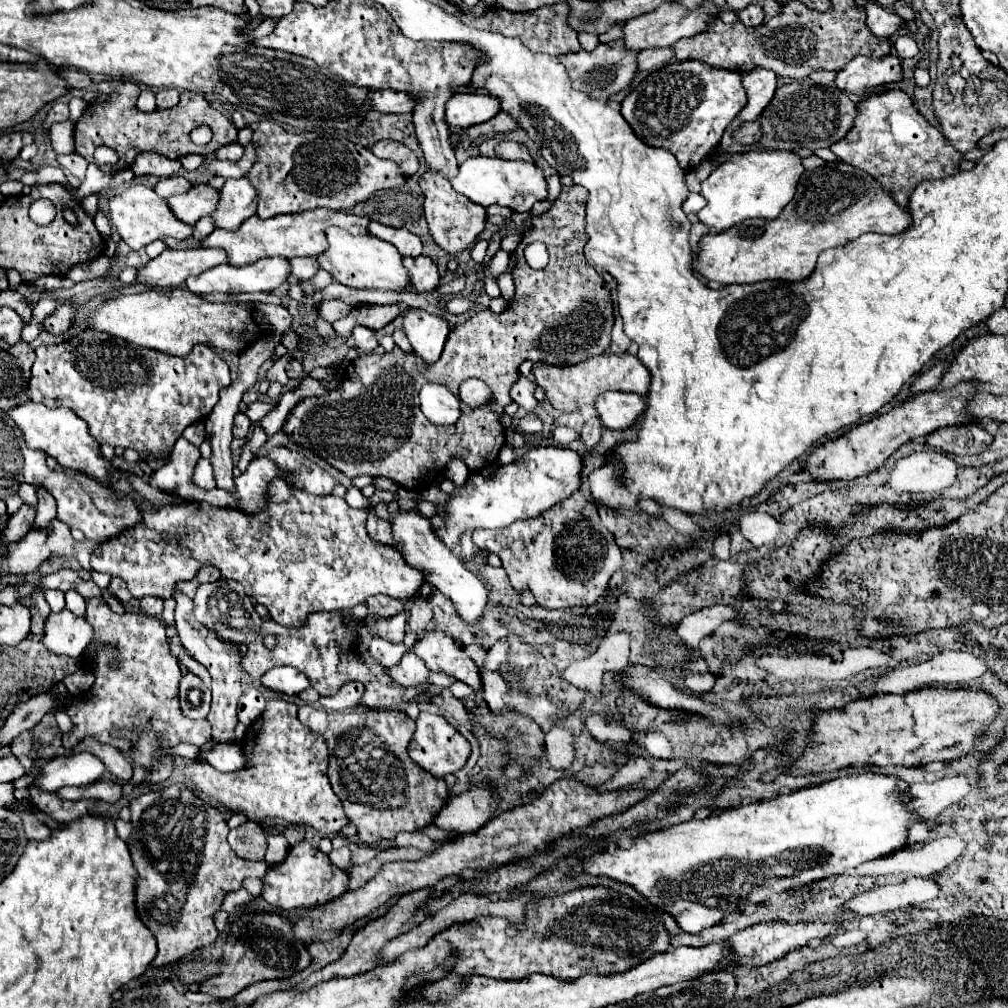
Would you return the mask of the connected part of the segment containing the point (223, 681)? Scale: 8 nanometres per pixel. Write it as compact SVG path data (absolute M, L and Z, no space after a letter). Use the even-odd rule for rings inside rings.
M177 590L173 594L173 598L177 602L175 628L177 628L177 634L179 634L179 640L187 648L187 652L199 664L203 664L209 670L211 680L213 680L213 702L211 702L211 712L207 716L207 720L211 722L213 734L215 734L217 740L233 742L233 728L237 724L237 702L239 702L239 696L241 696L241 654L239 654L239 646L219 638L213 630L207 630L203 624L199 624L193 613L193 600L187 598L187 594Z

